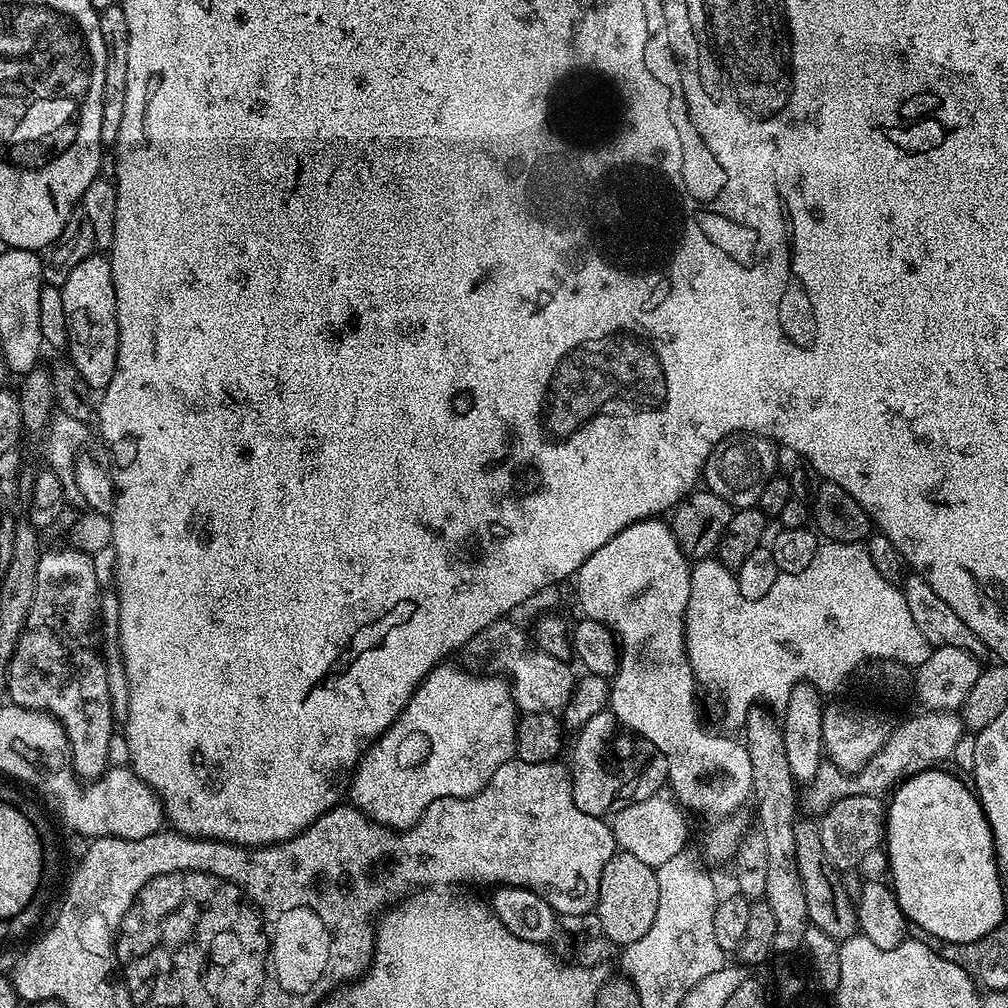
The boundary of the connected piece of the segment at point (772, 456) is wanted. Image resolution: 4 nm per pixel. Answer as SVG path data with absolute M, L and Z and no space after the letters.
M738 432L725 436L722 442L712 447L712 453L706 458L702 480L707 491L718 494L731 504L733 509L751 508L759 502L759 496L778 472L778 452L773 441L754 432Z

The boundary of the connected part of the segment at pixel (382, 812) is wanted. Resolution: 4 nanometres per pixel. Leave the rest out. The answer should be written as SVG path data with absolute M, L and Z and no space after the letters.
M441 662L432 669L432 673L416 687L410 702L398 714L398 718L386 729L380 737L373 740L368 746L367 752L360 758L350 776L350 803L353 808L362 810L373 820L375 824L384 824L388 828L403 830L414 826L418 822L420 813L424 811L424 806L430 802L438 802L438 798L450 798L451 796L472 796L476 792L481 792L490 782L497 764L504 763L505 759L511 757L514 752L514 715L517 706L512 701L512 689L507 679L496 674L473 674L471 671L463 672L460 668L455 668L452 662Z

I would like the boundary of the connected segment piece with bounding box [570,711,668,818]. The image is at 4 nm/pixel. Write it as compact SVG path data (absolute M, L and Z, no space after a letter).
M607 711L594 714L594 718L590 718L575 733L576 745L572 748L572 760L570 759L572 793L578 810L601 818L618 813L632 803L642 802L643 799L657 795L668 783L666 758L654 747L637 747L636 755L629 758L623 767L609 759L606 755L604 736L611 737L612 728L614 729L614 724Z

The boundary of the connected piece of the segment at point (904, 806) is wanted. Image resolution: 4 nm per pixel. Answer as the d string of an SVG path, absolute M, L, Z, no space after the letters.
M944 770L909 775L891 793L892 801L887 801L886 848L888 844L888 864L892 867L890 887L909 921L946 942L974 942L1005 923L1004 888L1000 885L1002 877L996 863L996 844L975 791L969 785L967 788L959 775L940 771Z

